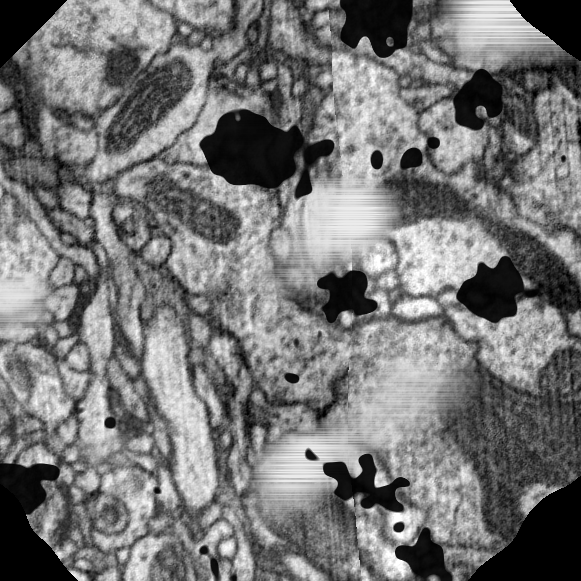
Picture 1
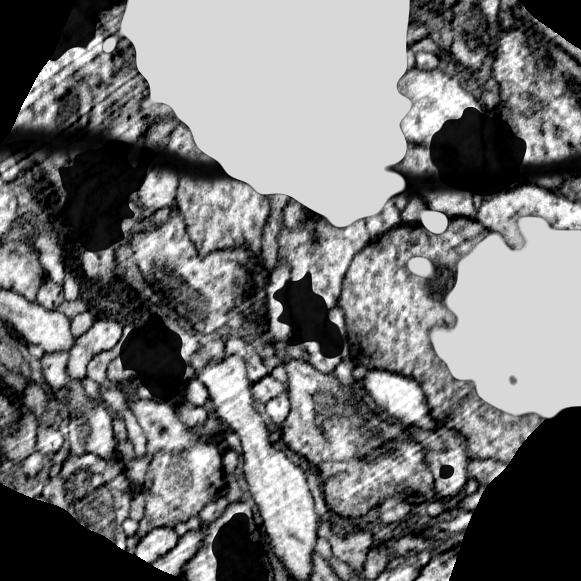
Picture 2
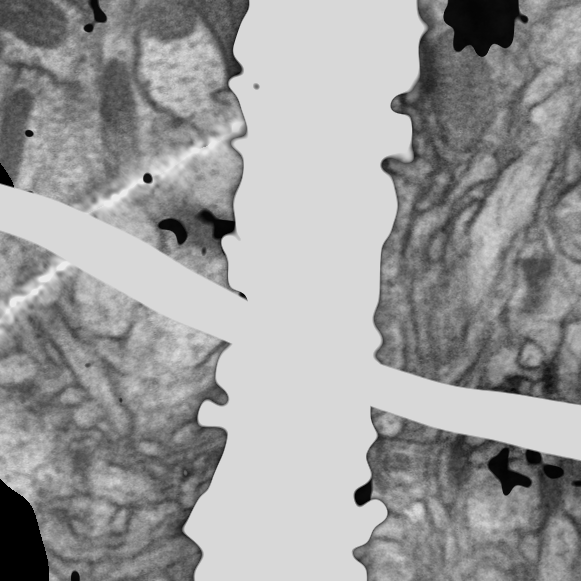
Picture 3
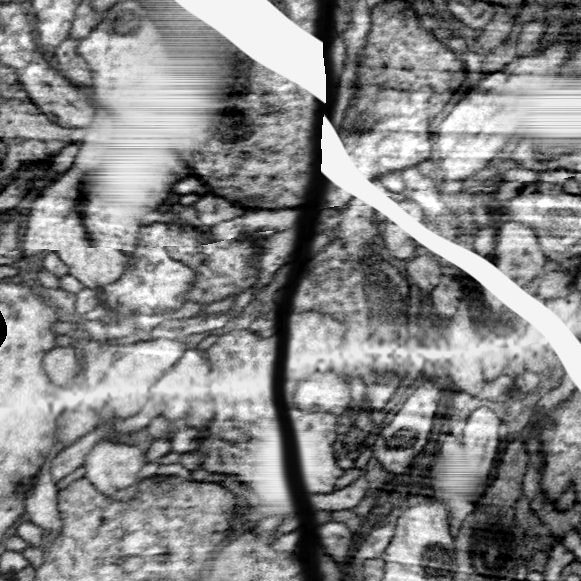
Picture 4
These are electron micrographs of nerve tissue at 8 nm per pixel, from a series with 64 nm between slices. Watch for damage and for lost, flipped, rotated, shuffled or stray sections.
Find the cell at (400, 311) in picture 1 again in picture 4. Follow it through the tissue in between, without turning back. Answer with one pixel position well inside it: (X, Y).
(192, 185)

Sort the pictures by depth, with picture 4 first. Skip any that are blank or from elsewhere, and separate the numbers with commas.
4, 2, 3, 1

